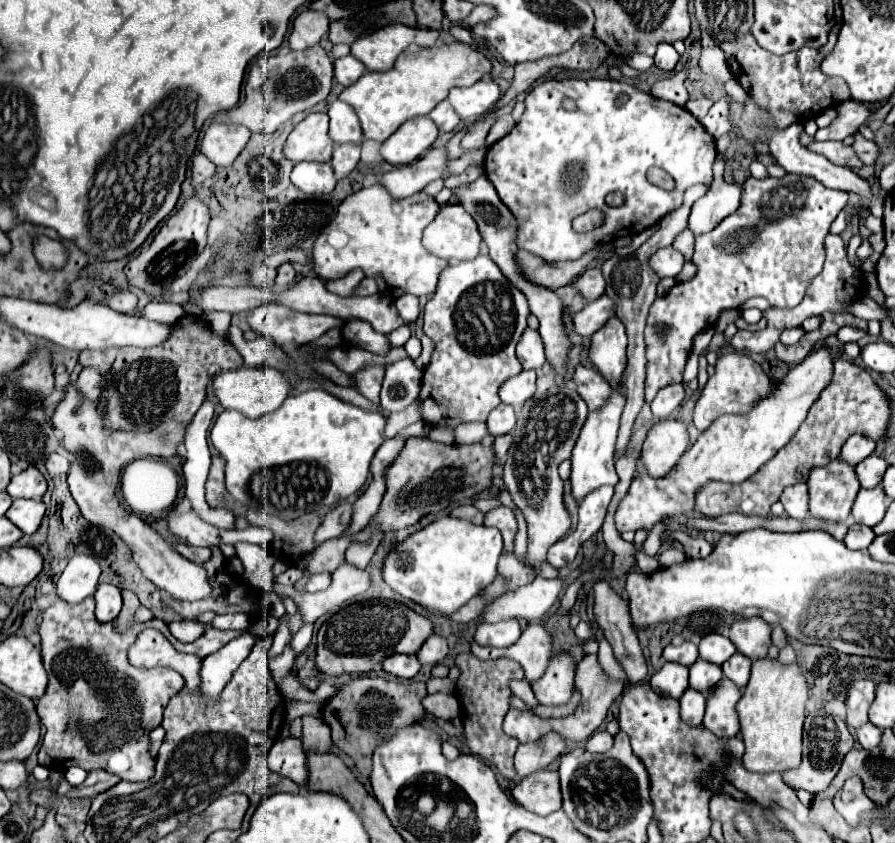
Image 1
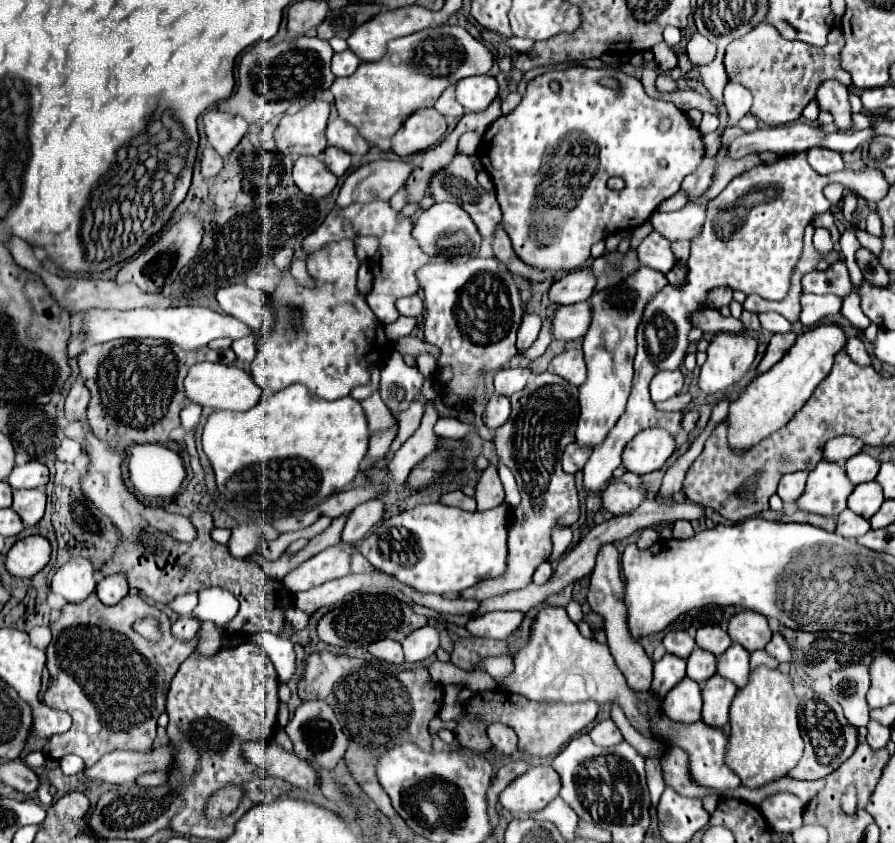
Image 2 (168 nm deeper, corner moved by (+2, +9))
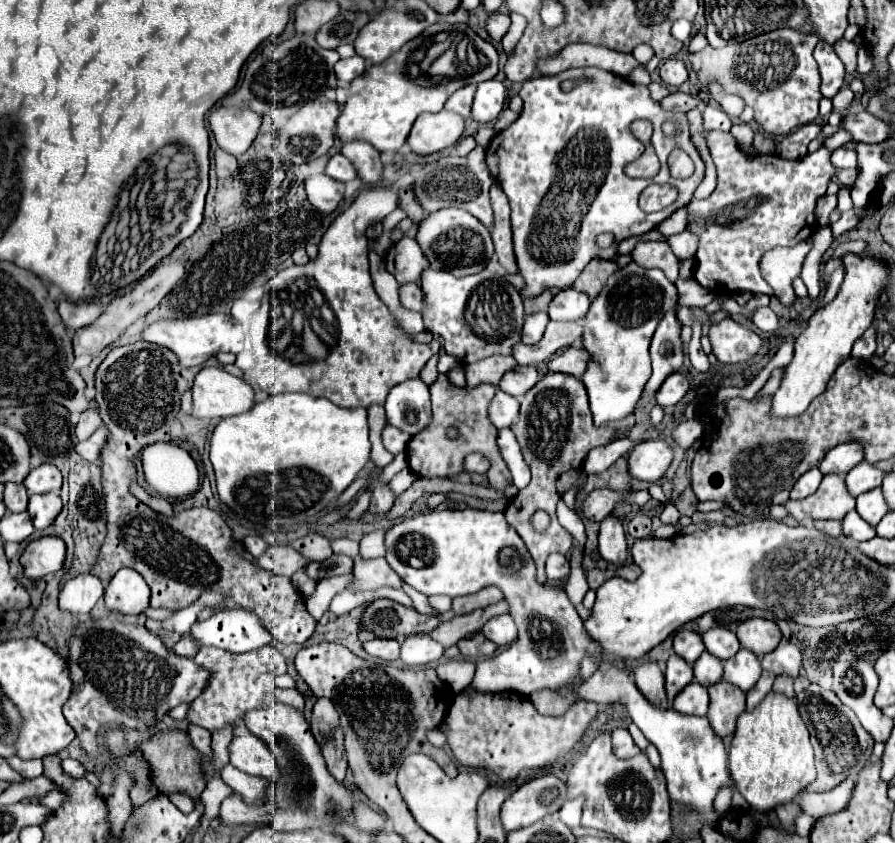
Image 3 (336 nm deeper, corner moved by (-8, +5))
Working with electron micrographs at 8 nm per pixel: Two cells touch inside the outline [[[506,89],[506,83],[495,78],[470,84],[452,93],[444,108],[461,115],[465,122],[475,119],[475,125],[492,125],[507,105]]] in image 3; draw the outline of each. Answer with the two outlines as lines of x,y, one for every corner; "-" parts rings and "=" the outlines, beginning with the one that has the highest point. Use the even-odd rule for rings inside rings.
495,78
476,84
471,110
471,121
477,121
475,125
492,125
499,118
502,109
507,105
506,89
506,83
=
476,84
461,87
447,98
444,108
461,115
465,122
469,121
472,116
471,110
475,92

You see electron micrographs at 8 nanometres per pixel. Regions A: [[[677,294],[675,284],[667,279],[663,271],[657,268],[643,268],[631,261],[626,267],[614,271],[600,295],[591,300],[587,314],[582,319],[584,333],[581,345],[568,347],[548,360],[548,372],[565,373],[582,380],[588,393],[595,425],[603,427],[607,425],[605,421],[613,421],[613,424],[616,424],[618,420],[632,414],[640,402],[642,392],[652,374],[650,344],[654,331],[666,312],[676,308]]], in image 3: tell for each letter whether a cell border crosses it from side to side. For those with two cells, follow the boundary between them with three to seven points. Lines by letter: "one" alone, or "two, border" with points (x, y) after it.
A: two, border (581, 344), (588, 353), (588, 360), (581, 376), (582, 379)

